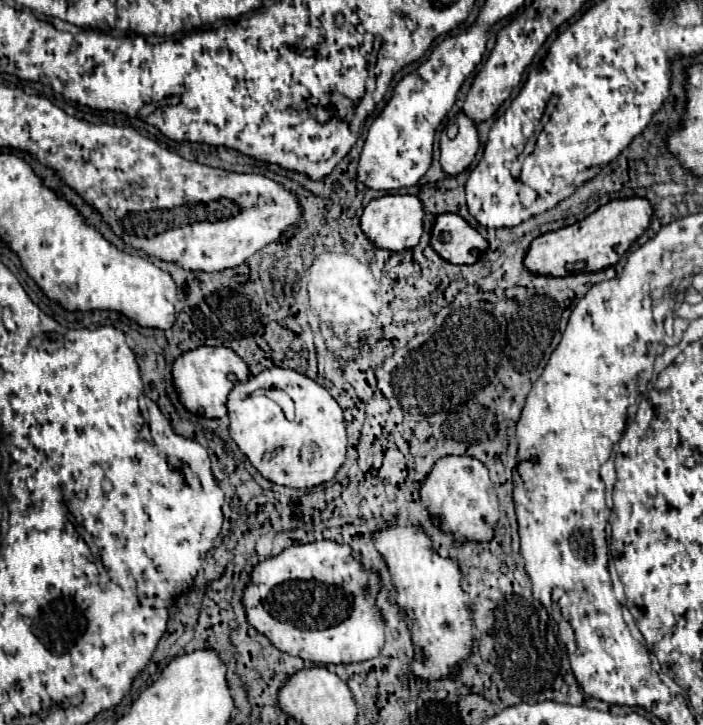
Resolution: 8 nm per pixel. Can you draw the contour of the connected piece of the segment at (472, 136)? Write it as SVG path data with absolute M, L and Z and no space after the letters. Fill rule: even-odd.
M459 113L455 117L455 125L459 129L455 139L449 139L447 135L441 137L441 159L439 159L441 169L451 177L463 173L473 163L475 153L479 149L475 123L467 115Z

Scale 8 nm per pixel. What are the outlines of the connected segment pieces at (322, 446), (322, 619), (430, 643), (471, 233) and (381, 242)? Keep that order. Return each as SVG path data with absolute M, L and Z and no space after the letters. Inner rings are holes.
M271 367L251 377L247 383L237 383L227 399L227 411L231 439L249 459L249 463L275 485L285 485L293 489L321 485L333 479L333 475L345 461L347 435L341 407L327 393L327 389L293 369ZM261 387L281 387L295 403L295 419L287 421L263 417L263 405L257 397L251 397L253 391Z
M315 541L309 545L293 545L283 549L279 555L259 561L249 575L249 585L243 589L243 609L247 621L261 635L265 635L279 651L309 659L313 663L359 663L379 655L385 635L375 607L375 595L381 589L381 579L375 573L363 571L359 555L349 545L333 541Z
M401 513L387 519L385 527L373 533L373 543L385 557L395 587L389 601L405 613L411 629L415 659L409 675L421 681L455 679L461 665L479 651L481 639L481 631L475 627L475 603L461 587L463 569L451 557L441 557L439 545L431 541L425 529L419 523L409 523Z
M443 213L435 219L435 225L431 229L431 247L445 261L463 265L463 263L475 263L477 257L473 257L469 251L471 249L485 251L487 241L459 215Z
M383 195L379 199L373 199L363 209L361 229L377 249L385 249L385 251L393 251L393 253L411 249L419 243L419 237L423 233L421 201L415 195Z

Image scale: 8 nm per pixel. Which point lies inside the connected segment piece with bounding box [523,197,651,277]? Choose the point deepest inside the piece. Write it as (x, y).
(599, 240)

